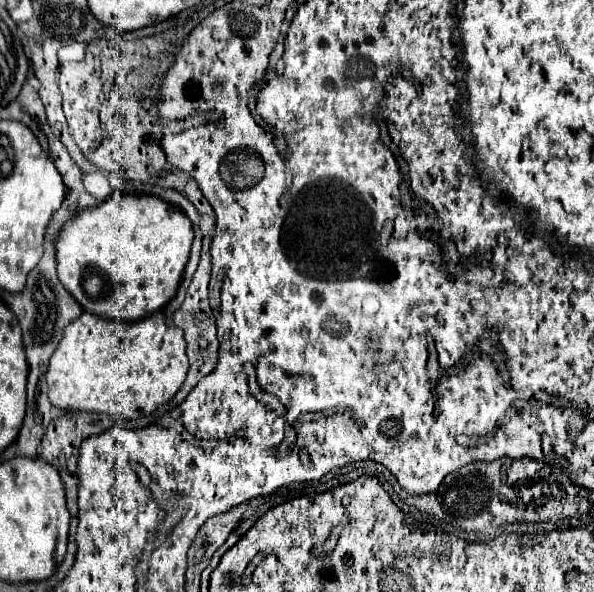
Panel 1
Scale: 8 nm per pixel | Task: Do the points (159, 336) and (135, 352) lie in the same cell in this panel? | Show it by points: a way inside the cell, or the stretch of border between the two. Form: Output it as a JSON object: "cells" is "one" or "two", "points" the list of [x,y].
{"cells":"one","points":[[157,339]]}

